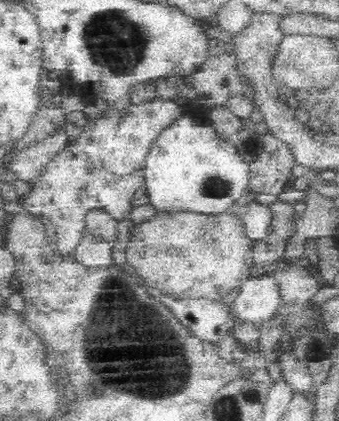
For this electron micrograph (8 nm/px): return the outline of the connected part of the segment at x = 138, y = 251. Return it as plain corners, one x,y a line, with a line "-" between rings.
190,210
157,211
150,220
135,224
131,229
128,244
128,268
138,273
146,285
158,287
166,295
178,297
210,297
220,299
228,295
230,289
240,287
255,271
252,244
254,240
246,237
244,226
231,213
198,213

